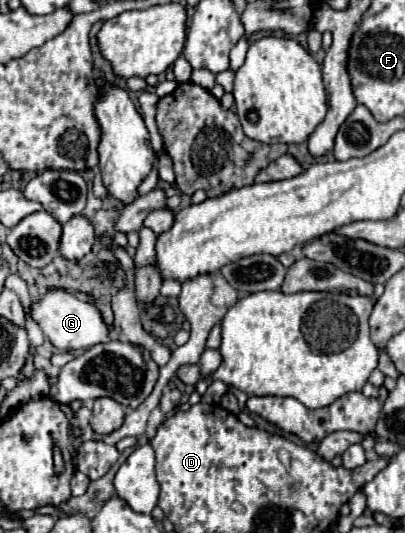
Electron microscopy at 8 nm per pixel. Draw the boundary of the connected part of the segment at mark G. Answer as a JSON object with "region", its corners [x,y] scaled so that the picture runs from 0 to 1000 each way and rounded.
{"region":[[[119,544],[94,555],[89,567],[74,567],[74,593],[104,615],[109,630],[143,657],[207,657],[227,653],[247,642],[267,642],[267,615],[242,585],[242,578],[222,567],[193,563],[163,544]]]}

